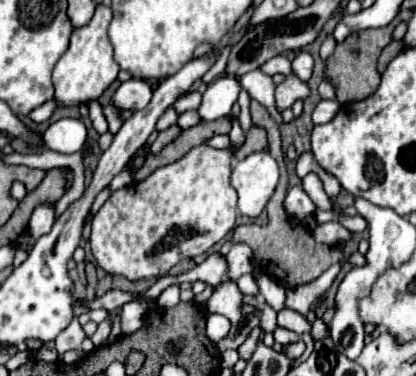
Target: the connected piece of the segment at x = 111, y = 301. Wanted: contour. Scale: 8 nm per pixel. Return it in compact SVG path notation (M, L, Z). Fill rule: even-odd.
M108 291L106 295L102 295L100 299L96 297L94 301L88 301L86 305L90 309L98 309L98 307L104 307L106 311L114 311L114 309L120 309L126 301L132 301L134 295L132 293L124 293L124 291Z

